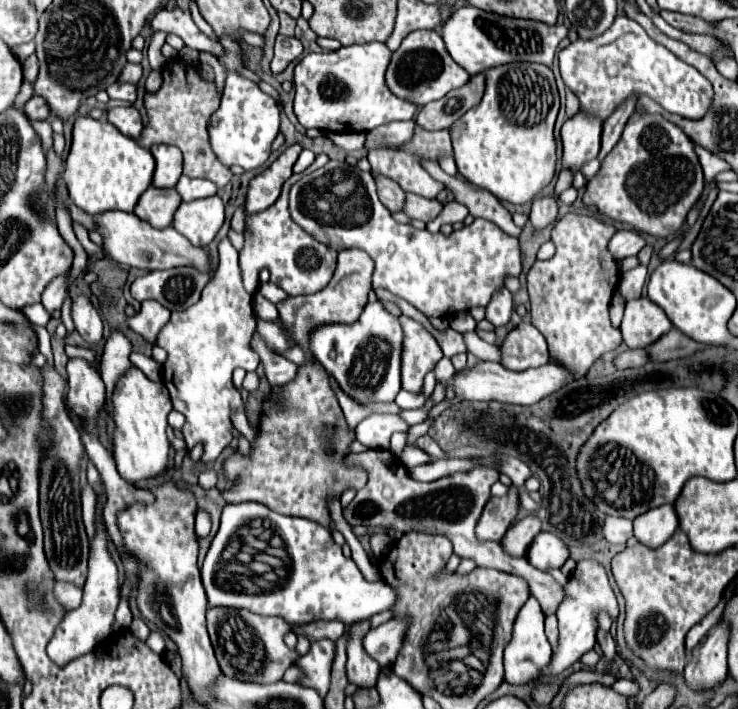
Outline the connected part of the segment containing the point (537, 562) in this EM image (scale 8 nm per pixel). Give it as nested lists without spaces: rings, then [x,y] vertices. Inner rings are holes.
[[[540,532],[528,550],[530,564],[536,566],[538,570],[560,568],[568,560],[568,556],[570,556],[568,546],[556,534],[550,532]]]

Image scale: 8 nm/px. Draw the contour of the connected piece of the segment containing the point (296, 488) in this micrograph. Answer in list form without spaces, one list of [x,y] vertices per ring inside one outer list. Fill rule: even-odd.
[[[318,364],[300,366],[296,378],[282,386],[282,396],[276,398],[270,394],[268,398],[272,402],[282,402],[286,410],[262,414],[260,432],[252,442],[252,454],[244,458],[236,452],[224,462],[224,474],[234,480],[234,486],[222,496],[230,504],[260,502],[278,514],[308,518],[328,528],[330,516],[326,496],[340,496],[348,486],[360,490],[366,484],[366,472],[362,468],[348,468],[342,464],[354,434],[346,428],[344,414],[328,384],[328,374]],[[326,424],[338,428],[334,436],[334,456],[328,456],[324,450],[322,426]]]

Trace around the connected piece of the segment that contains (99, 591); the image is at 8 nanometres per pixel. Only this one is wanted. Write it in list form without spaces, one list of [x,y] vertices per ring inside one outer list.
[[[102,490],[102,494],[98,494],[98,512],[96,512],[96,534],[90,542],[90,558],[88,558],[88,580],[84,584],[84,598],[82,598],[82,606],[76,610],[70,610],[66,614],[66,618],[60,622],[58,630],[54,632],[54,638],[48,644],[48,656],[52,662],[56,662],[58,666],[66,666],[68,662],[72,662],[74,658],[90,652],[92,648],[96,648],[102,640],[106,640],[112,634],[112,626],[114,626],[114,614],[120,602],[120,574],[118,574],[118,566],[114,562],[114,558],[110,556],[108,550],[108,536],[106,536],[106,526],[102,522],[102,510],[106,506],[106,492]]]

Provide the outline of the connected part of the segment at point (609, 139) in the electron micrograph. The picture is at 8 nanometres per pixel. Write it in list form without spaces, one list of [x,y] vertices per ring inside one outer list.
[[[630,98],[630,102],[626,102],[626,106],[622,106],[622,110],[616,110],[612,114],[612,118],[608,118],[604,122],[604,130],[602,130],[602,148],[600,148],[600,154],[598,154],[598,160],[602,162],[606,158],[606,154],[616,146],[618,138],[622,136],[624,132],[624,126],[626,122],[630,120],[630,116],[634,114],[634,108],[636,108],[636,98]]]

